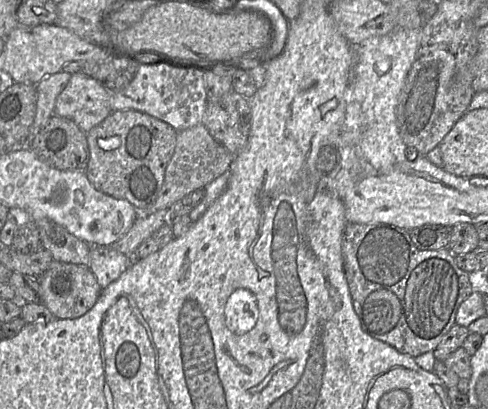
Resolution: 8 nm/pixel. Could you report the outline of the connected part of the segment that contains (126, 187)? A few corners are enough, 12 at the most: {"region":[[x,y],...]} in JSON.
{"region":[[117,110],[86,136],[95,189],[147,212],[177,131]]}

